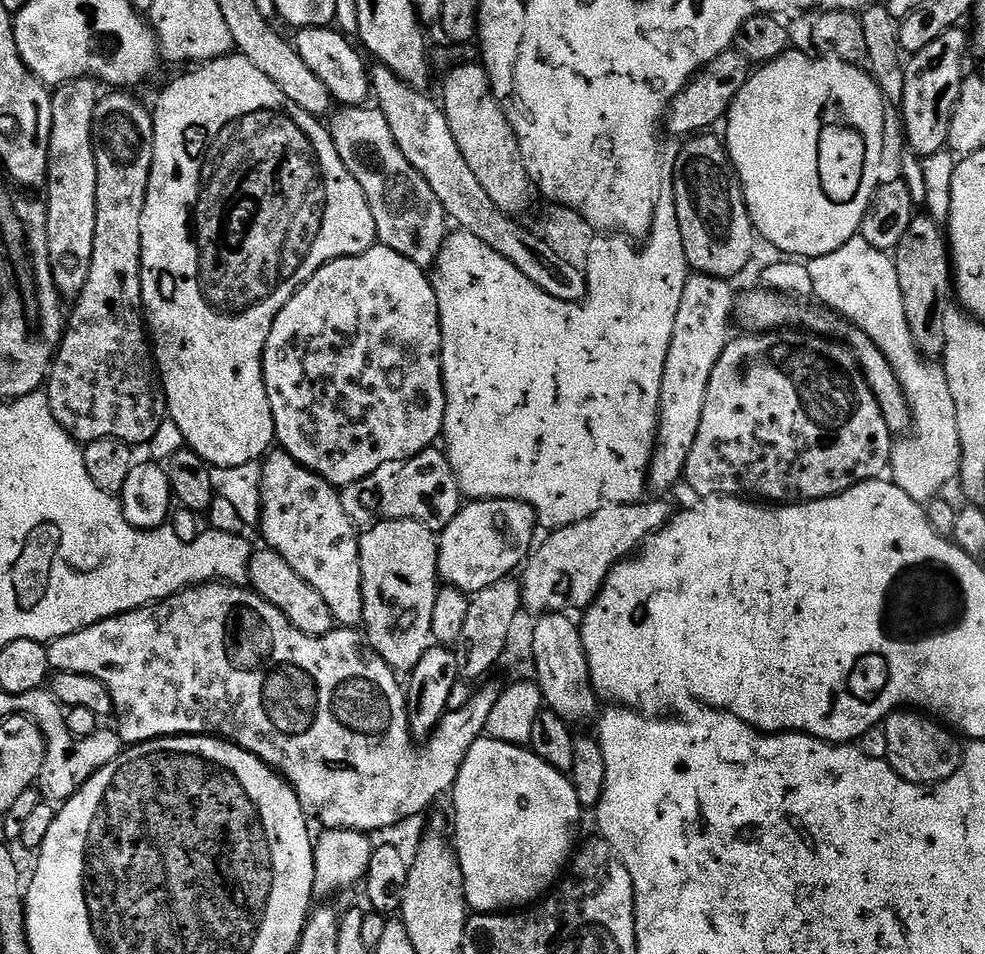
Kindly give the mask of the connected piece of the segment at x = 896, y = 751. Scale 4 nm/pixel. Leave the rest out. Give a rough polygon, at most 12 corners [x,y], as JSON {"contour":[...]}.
{"contour":[[916,710],[884,717],[883,755],[902,779],[952,775],[953,733]]}

